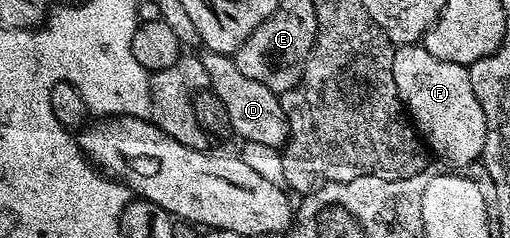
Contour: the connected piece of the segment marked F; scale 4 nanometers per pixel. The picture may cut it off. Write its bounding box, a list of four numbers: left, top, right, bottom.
[393,44,487,168]

